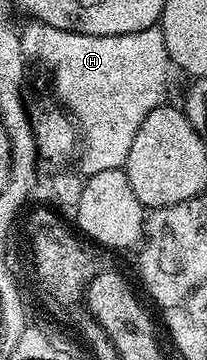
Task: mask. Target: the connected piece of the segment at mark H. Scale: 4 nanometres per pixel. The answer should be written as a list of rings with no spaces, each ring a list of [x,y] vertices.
[[[31,21],[29,24],[21,27],[22,35],[22,55],[31,63],[39,62],[44,69],[50,73],[50,82],[54,85],[54,94],[57,105],[61,106],[71,118],[74,119],[75,127],[80,135],[80,149],[76,154],[76,163],[83,175],[89,176],[96,172],[108,172],[109,170],[121,170],[128,160],[128,152],[132,152],[132,140],[136,140],[136,132],[140,132],[140,124],[144,124],[144,116],[148,116],[148,112],[152,112],[156,107],[163,105],[167,101],[166,89],[170,86],[170,70],[172,71],[172,63],[170,61],[170,53],[164,44],[164,36],[158,26],[150,26],[146,30],[140,32],[132,32],[131,34],[117,34],[116,36],[92,36],[91,34],[77,34],[76,32],[68,32],[60,28],[52,28],[50,24],[43,22]]]

